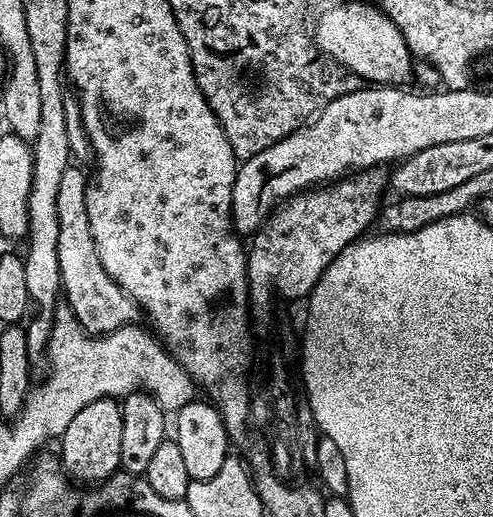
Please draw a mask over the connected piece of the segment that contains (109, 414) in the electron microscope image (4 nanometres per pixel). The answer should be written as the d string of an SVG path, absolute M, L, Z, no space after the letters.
M98 399L85 405L61 437L61 467L76 484L98 485L120 470L122 406L116 400Z

